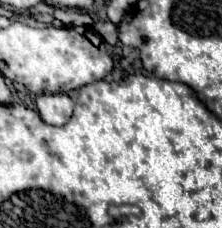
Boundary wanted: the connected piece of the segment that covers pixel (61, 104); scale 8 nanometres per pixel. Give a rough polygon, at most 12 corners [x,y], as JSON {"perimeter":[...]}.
{"perimeter":[[43,92],[35,106],[51,126],[71,118],[73,100],[67,94]]}

